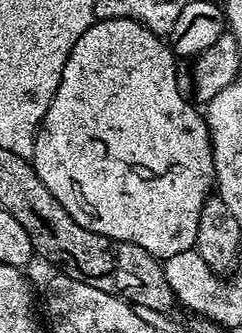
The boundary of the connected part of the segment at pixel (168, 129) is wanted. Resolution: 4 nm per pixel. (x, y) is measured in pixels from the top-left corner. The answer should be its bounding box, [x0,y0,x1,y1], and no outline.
[32,18,215,258]

